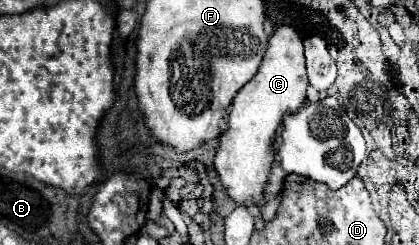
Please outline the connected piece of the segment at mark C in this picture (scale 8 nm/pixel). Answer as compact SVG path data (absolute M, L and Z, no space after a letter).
M279 26L269 38L269 48L263 56L259 72L235 96L227 118L227 130L219 136L217 154L213 158L213 166L215 172L219 174L219 182L223 184L225 194L239 206L261 202L269 180L271 164L275 160L273 158L275 132L287 114L295 114L305 104L307 86L309 82L305 72L303 42L295 28Z

